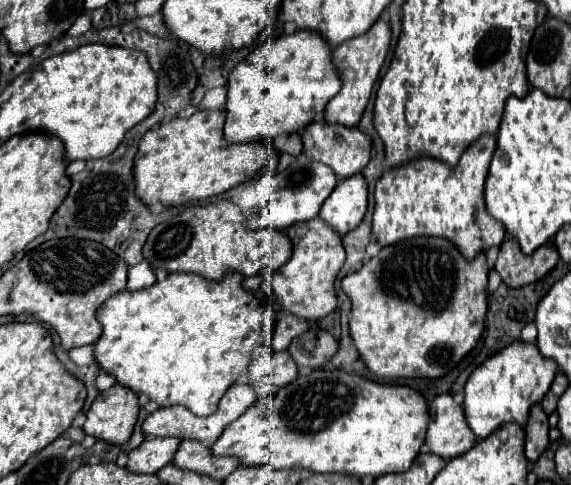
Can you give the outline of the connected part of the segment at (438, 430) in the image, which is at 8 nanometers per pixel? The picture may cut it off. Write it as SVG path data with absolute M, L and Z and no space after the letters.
M450 393L438 395L430 403L430 427L426 433L430 451L442 459L452 459L466 453L476 437L470 433L462 405L454 403Z

